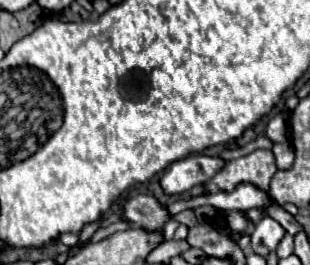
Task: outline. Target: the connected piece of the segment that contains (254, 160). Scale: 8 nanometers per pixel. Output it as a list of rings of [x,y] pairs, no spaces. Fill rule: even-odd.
[[[254,150],[246,156],[240,156],[238,160],[230,160],[224,164],[222,170],[216,172],[216,176],[204,184],[204,194],[214,192],[232,192],[240,184],[254,184],[258,190],[268,194],[268,202],[274,204],[274,198],[270,196],[270,180],[276,172],[276,162],[272,150]]]

